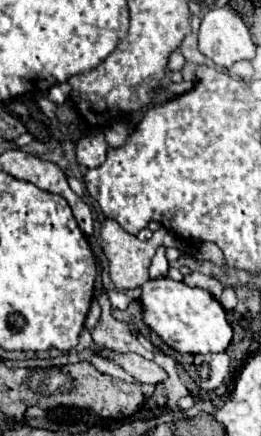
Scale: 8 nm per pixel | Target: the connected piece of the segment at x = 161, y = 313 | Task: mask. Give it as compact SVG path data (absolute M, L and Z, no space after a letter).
M168 277L150 279L142 285L140 295L144 323L172 349L180 353L218 353L230 345L232 329L226 321L224 307L206 291L188 287Z

